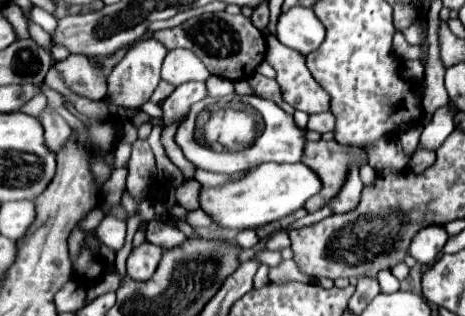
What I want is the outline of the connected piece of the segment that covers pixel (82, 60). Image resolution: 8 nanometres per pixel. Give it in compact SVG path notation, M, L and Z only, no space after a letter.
M117 52L117 56L113 56L113 60L99 58L99 62L103 64L103 72L95 72L93 58L89 58L85 54L69 54L69 58L57 60L55 70L61 72L63 82L67 84L67 88L73 94L89 98L89 100L103 100L107 94L105 74L111 72L111 68L117 64L117 60L121 60L123 54L125 52Z

